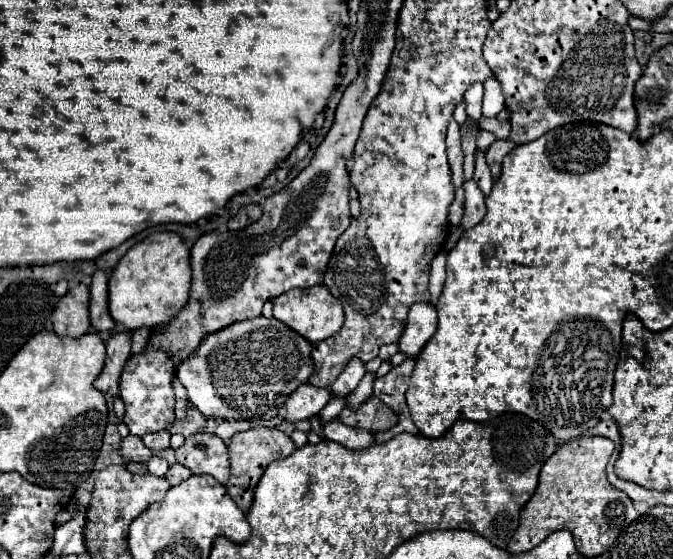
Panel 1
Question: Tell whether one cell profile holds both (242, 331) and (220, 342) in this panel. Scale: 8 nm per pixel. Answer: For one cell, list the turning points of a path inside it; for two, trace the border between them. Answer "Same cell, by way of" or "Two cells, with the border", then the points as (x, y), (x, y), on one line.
Same cell, by way of (231, 336)

